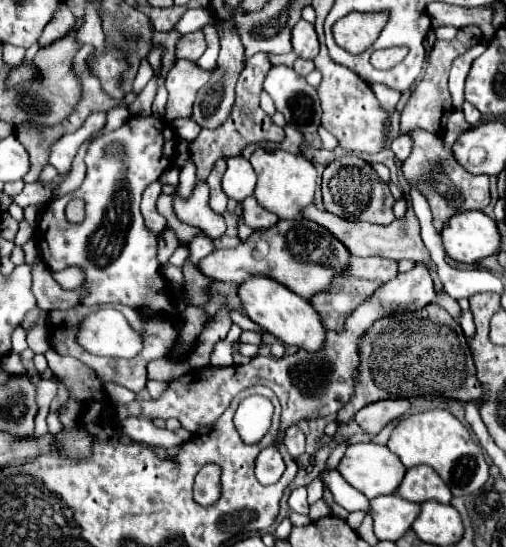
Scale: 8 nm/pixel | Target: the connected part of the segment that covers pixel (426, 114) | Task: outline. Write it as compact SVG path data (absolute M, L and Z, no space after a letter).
M466 26L460 28L456 38L450 42L436 42L430 56L428 56L428 66L426 66L426 74L424 78L418 82L418 86L412 90L412 96L408 98L404 110L402 110L402 120L400 120L400 134L410 134L416 128L428 130L432 134L442 134L446 128L446 122L452 114L452 98L450 98L450 90L448 90L448 70L450 64L456 56L464 54L466 50L472 48L472 38L474 40L482 40L482 32L478 26Z

